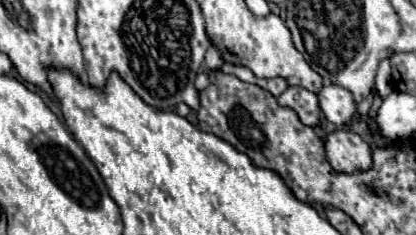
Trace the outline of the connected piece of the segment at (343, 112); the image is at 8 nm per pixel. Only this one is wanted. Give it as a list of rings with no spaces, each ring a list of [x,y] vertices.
[[[325,84],[319,94],[319,106],[329,122],[335,126],[349,124],[357,112],[357,106],[353,102],[353,96],[349,90],[337,86],[337,84]]]

